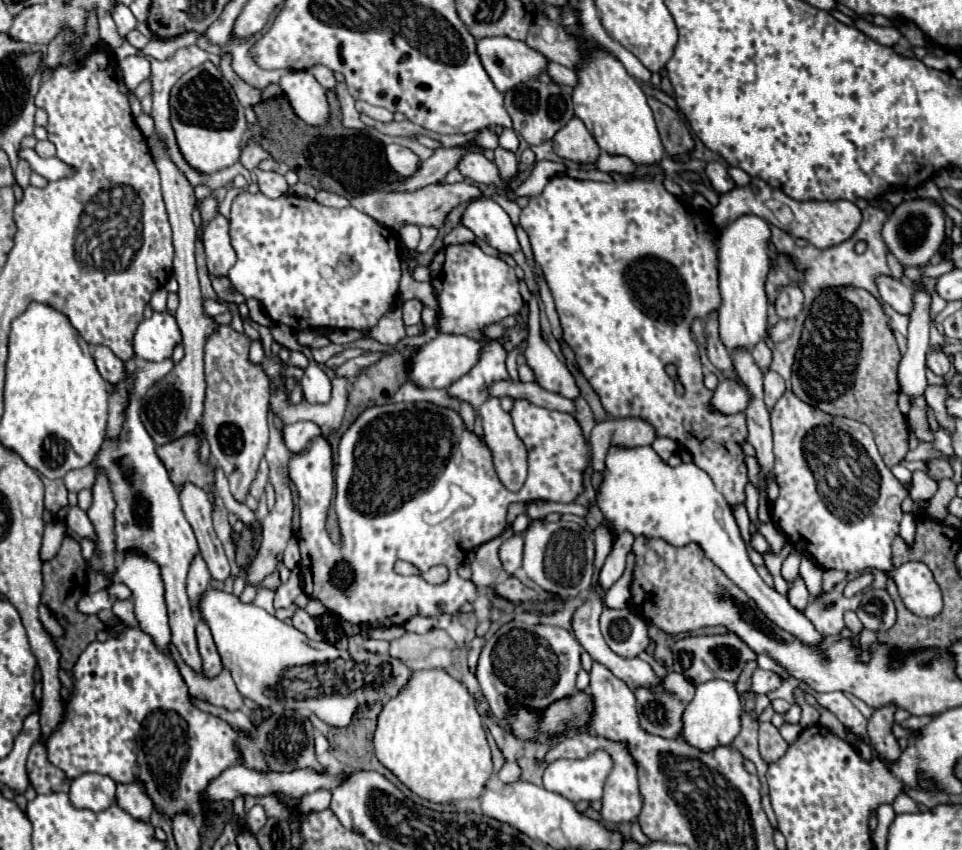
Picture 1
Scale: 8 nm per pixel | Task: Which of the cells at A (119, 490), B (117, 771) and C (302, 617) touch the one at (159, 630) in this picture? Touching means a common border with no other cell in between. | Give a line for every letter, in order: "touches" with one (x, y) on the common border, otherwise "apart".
A: touches (160, 580)
B: touches (153, 642)
C: apart

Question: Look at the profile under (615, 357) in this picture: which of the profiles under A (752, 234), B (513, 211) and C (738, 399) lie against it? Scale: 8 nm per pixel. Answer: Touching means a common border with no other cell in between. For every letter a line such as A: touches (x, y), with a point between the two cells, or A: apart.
A: touches (717, 271)
B: touches (519, 217)
C: touches (721, 412)

